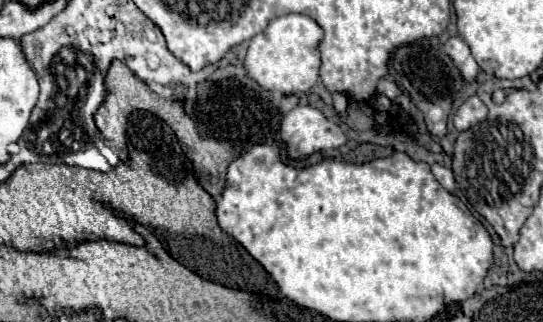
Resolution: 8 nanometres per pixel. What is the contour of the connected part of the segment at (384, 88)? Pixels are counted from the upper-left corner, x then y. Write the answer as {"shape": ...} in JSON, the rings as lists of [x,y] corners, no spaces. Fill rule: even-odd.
{"shape":[[[382,79],[382,81],[380,81],[378,91],[380,91],[382,95],[386,95],[388,99],[396,99],[398,95],[402,95],[402,91],[398,89],[398,85],[396,85],[394,81],[386,81],[386,79]]]}

